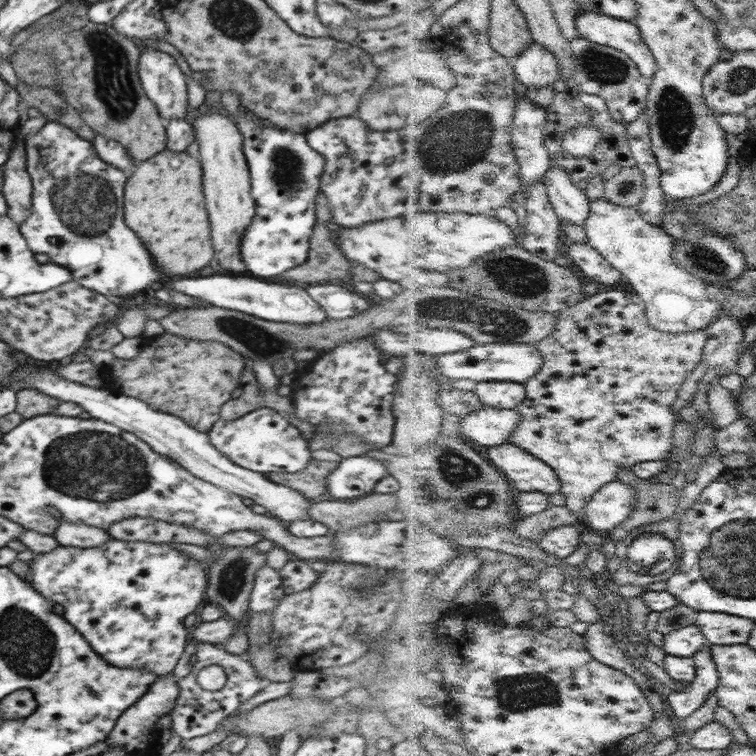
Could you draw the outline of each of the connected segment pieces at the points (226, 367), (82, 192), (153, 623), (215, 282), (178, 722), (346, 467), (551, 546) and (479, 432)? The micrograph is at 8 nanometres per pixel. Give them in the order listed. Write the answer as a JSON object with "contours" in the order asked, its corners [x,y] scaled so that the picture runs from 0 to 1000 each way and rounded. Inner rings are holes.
{"contours":[[[[217,440],[193,451],[187,464],[172,476],[151,475],[146,484],[132,488],[139,499],[139,511],[147,519],[184,526],[204,542],[234,550],[245,556],[262,571],[275,573],[291,553],[290,545],[306,529],[306,521],[320,509],[317,496],[324,487],[323,472],[303,458],[280,450],[251,450],[231,442]]],[[[63,160],[48,177],[41,177],[32,184],[34,204],[36,204],[36,226],[41,233],[44,241],[42,255],[42,275],[41,282],[32,294],[24,296],[28,311],[34,316],[37,328],[46,336],[61,336],[66,340],[69,348],[78,349],[87,353],[97,365],[98,370],[108,380],[122,384],[130,389],[135,389],[143,394],[169,393],[177,390],[180,386],[198,386],[196,378],[204,376],[204,373],[212,373],[214,370],[214,360],[204,352],[204,341],[198,341],[196,331],[188,325],[185,315],[164,299],[164,286],[161,286],[161,251],[164,251],[164,241],[167,241],[167,230],[161,225],[156,225],[152,220],[138,214],[134,209],[130,209],[127,198],[123,196],[123,190],[107,180],[103,180],[93,168],[85,167],[82,163]]],[[[146,712],[135,722],[119,726],[78,720],[63,731],[46,734],[37,749],[37,772],[58,791],[85,803],[83,816],[120,852],[127,865],[148,881],[202,886],[209,897],[230,894],[230,882],[243,862],[251,839],[243,827],[243,817],[259,807],[272,783],[271,743],[249,739],[249,734],[234,729],[225,718]]],[[[275,365],[275,368],[243,368],[217,381],[239,386],[247,392],[275,398],[287,407],[317,410],[323,415],[333,415],[347,423],[360,426],[386,426],[388,433],[423,429],[434,422],[430,410],[402,386],[402,381],[392,378],[373,378],[373,376],[354,376],[333,368],[307,368],[307,365]]],[[[265,849],[259,854],[262,873],[247,894],[234,898],[237,917],[230,937],[225,942],[228,948],[226,966],[233,968],[242,979],[279,971],[283,966],[287,966],[294,954],[310,944],[323,927],[333,923],[340,915],[357,905],[356,899],[344,896],[339,890],[339,884],[328,874],[327,869],[315,868],[294,857],[292,853],[280,851]],[[280,880],[292,881],[300,892],[300,903],[286,915],[270,913],[259,902],[263,886]]],[[[485,602],[454,606],[446,618],[434,628],[433,651],[447,663],[458,663],[489,655],[497,639],[512,628],[511,618],[504,608]]],[[[770,694],[743,696],[728,702],[713,721],[720,730],[725,730],[730,735],[738,735],[743,739],[751,738],[762,728],[766,728],[765,722],[770,717],[770,705]]],[[[642,534],[622,550],[612,552],[611,574],[644,591],[675,586],[680,571],[690,561],[685,541],[667,541]]]]}

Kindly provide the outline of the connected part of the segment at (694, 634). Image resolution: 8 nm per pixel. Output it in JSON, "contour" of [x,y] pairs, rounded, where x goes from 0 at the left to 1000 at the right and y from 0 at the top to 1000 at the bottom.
{"contour":[[[917,825],[880,841],[878,858],[885,866],[915,870],[938,852],[938,845],[929,836],[929,831]]]}

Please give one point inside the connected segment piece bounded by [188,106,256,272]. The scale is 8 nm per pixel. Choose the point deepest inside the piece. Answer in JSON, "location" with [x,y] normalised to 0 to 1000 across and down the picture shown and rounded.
{"location":[300,246]}

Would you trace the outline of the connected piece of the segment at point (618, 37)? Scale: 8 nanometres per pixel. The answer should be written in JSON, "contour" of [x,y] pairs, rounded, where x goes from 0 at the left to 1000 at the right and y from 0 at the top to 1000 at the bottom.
{"contour":[[[770,16],[765,24],[767,48],[794,58],[817,63],[844,83],[844,90],[860,107],[870,97],[870,81],[854,57],[844,30],[815,24],[799,16]]]}

